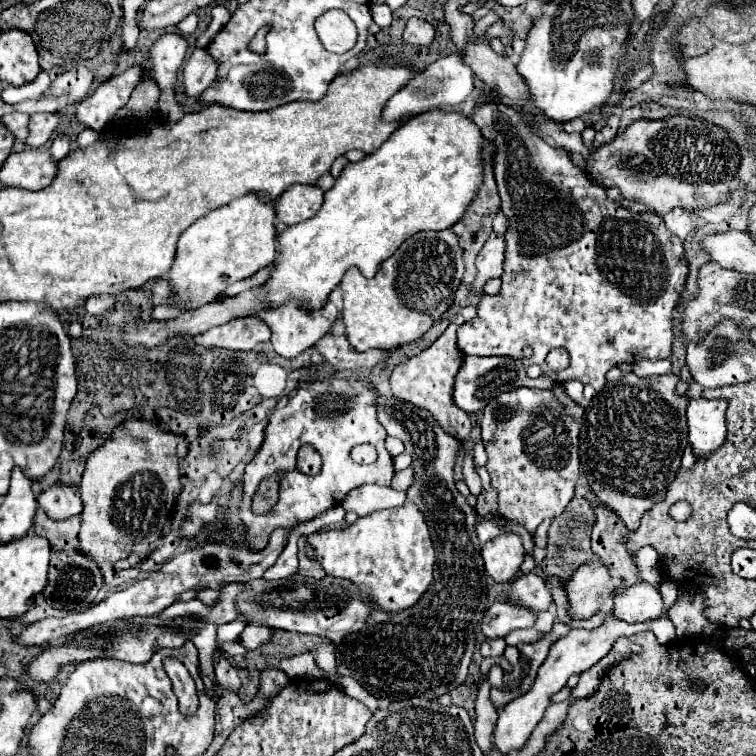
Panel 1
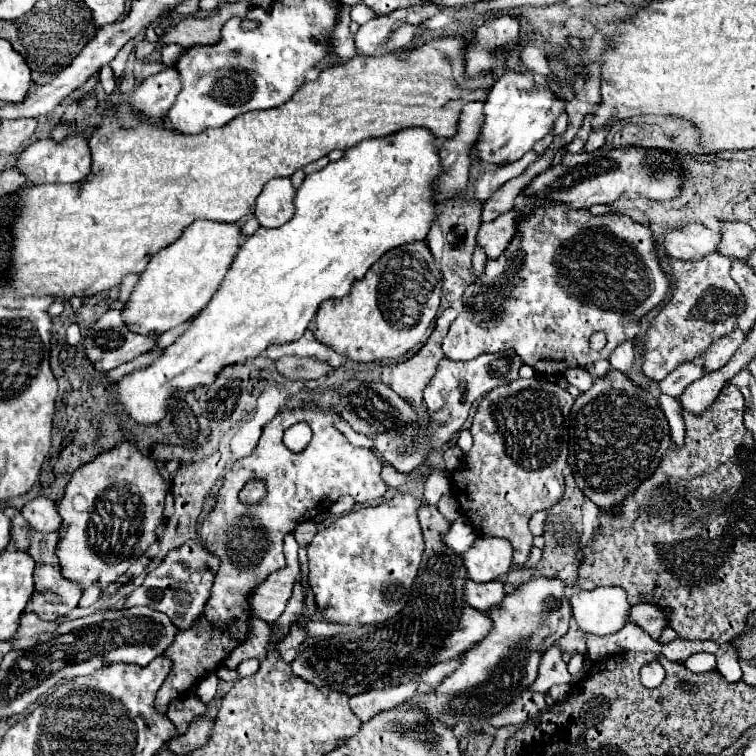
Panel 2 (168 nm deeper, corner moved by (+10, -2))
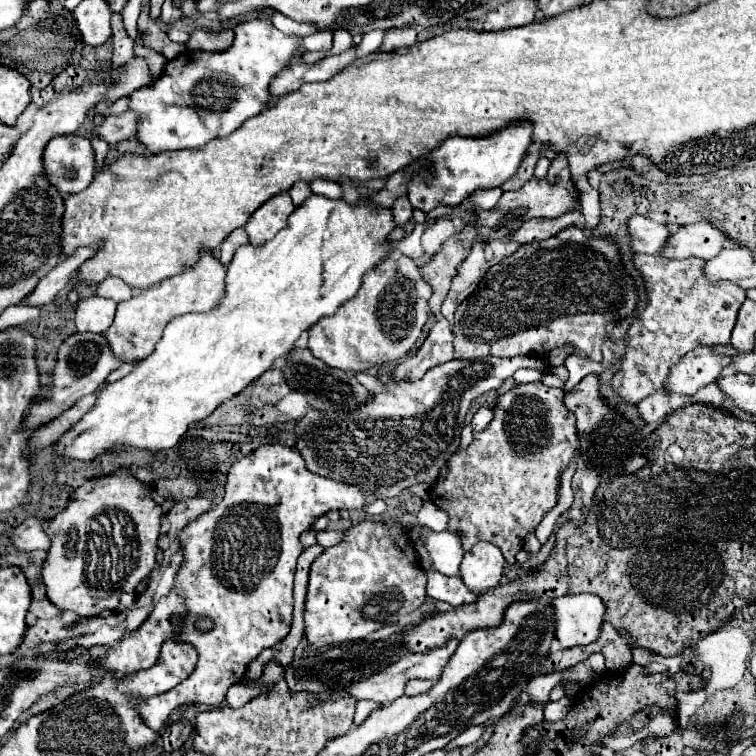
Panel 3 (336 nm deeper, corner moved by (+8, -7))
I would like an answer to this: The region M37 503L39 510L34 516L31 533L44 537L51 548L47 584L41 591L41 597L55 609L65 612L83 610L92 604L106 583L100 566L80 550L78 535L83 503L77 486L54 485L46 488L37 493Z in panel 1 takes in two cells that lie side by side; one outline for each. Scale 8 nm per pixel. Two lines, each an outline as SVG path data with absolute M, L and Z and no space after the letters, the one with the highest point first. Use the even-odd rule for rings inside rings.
M54 485L37 493L39 510L44 511L54 520L69 519L81 514L82 498L77 492L77 486Z
M38 510L34 516L31 531L33 534L44 537L51 548L47 584L41 591L41 597L55 609L62 609L65 612L87 608L98 595L100 588L106 586L104 577L100 573L100 566L80 550L78 537L80 527L81 514L76 514L69 519L54 520L44 511Z

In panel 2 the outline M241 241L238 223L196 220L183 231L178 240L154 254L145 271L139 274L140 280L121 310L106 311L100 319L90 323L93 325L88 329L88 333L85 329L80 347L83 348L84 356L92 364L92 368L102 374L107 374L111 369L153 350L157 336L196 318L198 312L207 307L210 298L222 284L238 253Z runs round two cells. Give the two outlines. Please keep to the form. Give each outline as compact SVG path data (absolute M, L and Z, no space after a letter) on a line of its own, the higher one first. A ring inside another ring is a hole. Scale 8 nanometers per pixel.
M196 220L183 231L178 240L164 247L150 259L140 280L132 290L130 298L121 307L121 314L127 329L133 333L147 336L160 336L169 329L193 320L198 312L207 307L219 285L222 284L230 265L234 261L241 245L241 233L238 223L221 223L217 221Z
M121 310L106 311L100 319L92 321L90 324L93 325L88 329L88 333L85 329L80 347L83 348L84 356L92 364L92 368L102 374L107 374L111 369L122 366L139 355L153 350L157 341L157 336L140 335L128 330Z

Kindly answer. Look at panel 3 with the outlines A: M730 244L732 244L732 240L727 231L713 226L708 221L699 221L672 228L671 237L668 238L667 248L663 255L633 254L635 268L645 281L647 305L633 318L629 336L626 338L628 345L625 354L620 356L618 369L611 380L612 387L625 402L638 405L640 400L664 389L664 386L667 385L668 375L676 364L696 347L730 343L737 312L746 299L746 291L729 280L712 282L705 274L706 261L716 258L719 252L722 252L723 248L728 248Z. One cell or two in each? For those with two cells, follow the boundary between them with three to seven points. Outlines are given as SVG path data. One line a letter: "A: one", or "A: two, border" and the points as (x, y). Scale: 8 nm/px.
A: two, border (663, 256), (678, 259), (695, 256), (705, 261)

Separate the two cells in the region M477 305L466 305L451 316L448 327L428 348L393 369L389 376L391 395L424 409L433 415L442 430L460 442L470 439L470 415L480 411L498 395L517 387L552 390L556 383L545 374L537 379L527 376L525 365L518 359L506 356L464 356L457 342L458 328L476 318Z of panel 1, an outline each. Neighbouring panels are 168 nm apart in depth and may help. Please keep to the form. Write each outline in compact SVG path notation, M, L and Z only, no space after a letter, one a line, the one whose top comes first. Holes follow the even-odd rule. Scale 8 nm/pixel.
M466 305L466 307L460 308L458 313L451 316L448 327L434 343L428 348L422 348L419 354L397 365L389 376L391 395L430 412L442 430L460 442L470 439L473 426L469 413L460 410L460 407L453 403L453 384L465 359L459 349L457 333L459 327L477 317L476 308L477 305Z
M465 356L463 367L458 371L453 384L453 403L460 407L460 410L469 414L476 413L484 408L486 404L498 395L508 392L517 387L528 387L528 389L552 390L556 383L545 374L537 379L527 376L525 365L518 359L511 359L506 356Z

